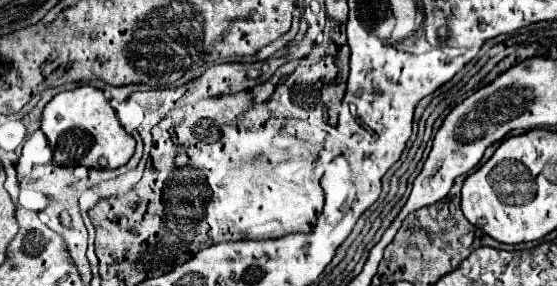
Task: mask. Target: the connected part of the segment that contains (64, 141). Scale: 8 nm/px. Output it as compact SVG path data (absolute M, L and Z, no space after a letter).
M92 85L62 91L52 101L48 101L42 111L40 129L46 135L56 165L116 169L120 165L126 165L134 155L136 141L124 131L104 93Z

